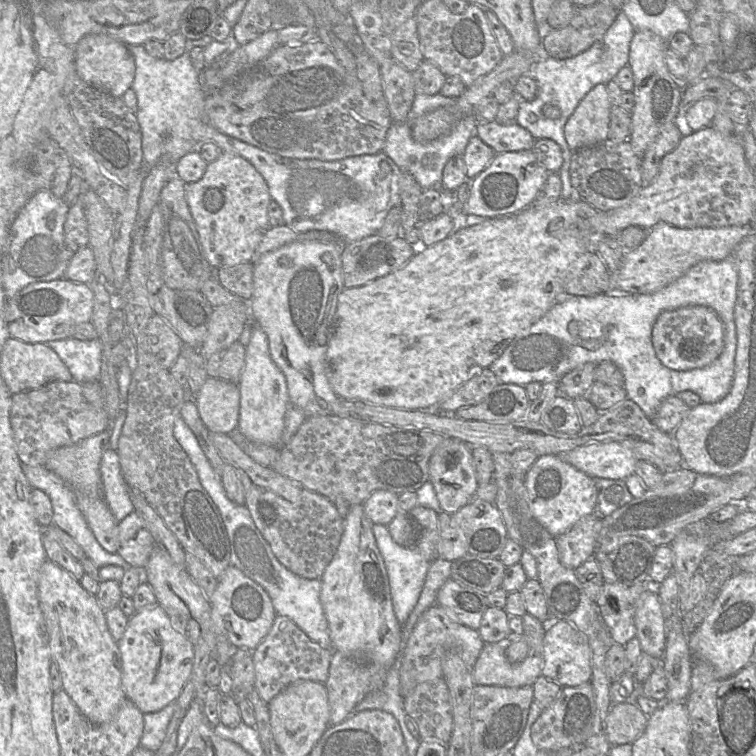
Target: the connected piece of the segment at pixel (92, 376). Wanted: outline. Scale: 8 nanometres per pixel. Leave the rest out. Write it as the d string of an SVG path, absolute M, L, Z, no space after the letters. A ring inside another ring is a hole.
M68 338L41 343L45 343L57 353L74 381L78 383L99 381L104 351L104 345L99 339L81 341Z

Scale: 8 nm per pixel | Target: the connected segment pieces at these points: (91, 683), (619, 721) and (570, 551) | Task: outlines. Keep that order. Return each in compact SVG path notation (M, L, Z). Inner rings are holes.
M47 559L38 574L38 601L43 615L53 660L57 663L63 690L92 723L113 718L125 699L121 683L122 659L117 642L106 623L96 597L87 592L66 570Z
M634 701L612 704L605 729L611 747L632 744L644 732L648 717Z
M595 511L556 538L559 559L566 568L575 571L585 561L594 558L604 517Z

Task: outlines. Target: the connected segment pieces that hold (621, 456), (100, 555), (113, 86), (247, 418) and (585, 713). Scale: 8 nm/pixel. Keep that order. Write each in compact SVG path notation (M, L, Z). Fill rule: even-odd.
M594 442L560 455L567 463L592 478L625 480L635 473L638 459L619 442Z
M22 464L22 470L33 489L40 489L49 496L53 508L53 525L71 536L96 567L100 569L103 566L114 565L123 568L125 571L131 567L118 553L110 554L101 547L76 504L73 490L58 475L45 467L32 467L27 464Z
M90 34L74 47L75 70L90 85L116 97L122 97L132 87L135 77L135 60L128 46L104 34Z
M256 324L252 326L250 341L245 350L245 367L238 383L240 391L238 432L249 441L280 446L284 418L289 407L286 379L270 356L267 335Z
M591 683L577 687L562 687L559 696L535 721L531 728L533 743L538 749L554 751L583 746L590 736L596 714L595 693Z

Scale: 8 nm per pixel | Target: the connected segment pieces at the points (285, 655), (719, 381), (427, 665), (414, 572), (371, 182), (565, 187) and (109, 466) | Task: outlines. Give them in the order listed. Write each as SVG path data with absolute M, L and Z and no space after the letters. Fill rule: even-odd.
M276 615L267 636L252 651L254 689L265 702L269 702L286 686L298 680L312 680L324 684L328 678L331 659L331 651L312 641L288 617Z
M730 260L701 261L671 284L651 294L606 293L591 297L569 297L563 302L556 302L542 318L517 337L503 354L490 365L489 369L496 375L499 384L526 386L531 382L559 382L562 376L588 362L599 364L602 361L611 361L623 373L627 398L635 402L650 419L656 414L662 401L673 393L692 391L700 397L702 403L719 402L729 393L734 379L737 348L734 306L737 297L737 283L738 273ZM693 305L709 307L719 316L724 329L723 349L718 358L706 367L686 371L671 371L660 362L654 350L652 344L653 326L663 311Z
M431 606L417 621L402 649L399 662L401 696L405 698L423 682L443 677L442 658L447 651L457 651L462 660L473 667L484 645L478 630L461 624L445 608Z
M373 524L372 530L388 574L393 610L398 622L403 626L417 604L431 563L414 547L397 544L387 526Z
M237 139L228 142L213 140L223 152L237 154L248 160L267 183L270 196L282 209L285 225L297 233L326 231L342 238L346 244L376 234L382 227L387 213L399 205L398 180L401 169L383 152L352 156L335 161L292 159L269 153Z
M623 11L619 13L615 22L608 29L604 37L581 54L557 60L541 54L534 62L530 72L538 86L538 93L534 100L520 100L519 110L515 122L527 129L535 140L552 139L562 149L563 164L559 171L562 183L561 199L581 199L570 181L570 163L574 153L565 139L564 128L567 120L575 111L579 102L598 84L609 83L629 61L630 44L635 29Z
M106 449L100 461L100 474L104 498L111 513L118 522L134 511L117 453Z

